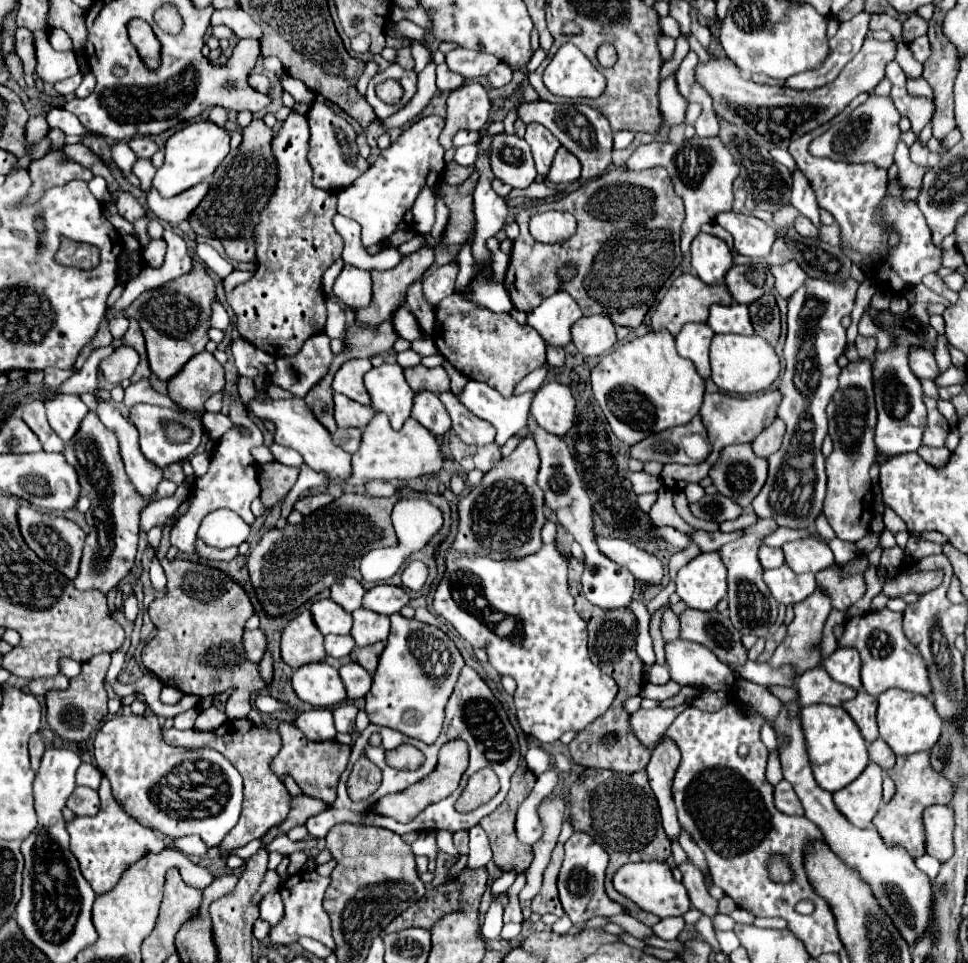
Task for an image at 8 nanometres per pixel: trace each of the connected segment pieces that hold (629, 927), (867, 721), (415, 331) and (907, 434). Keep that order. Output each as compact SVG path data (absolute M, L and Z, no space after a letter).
M611 916L609 920L611 920L611 922L615 922L615 924L619 924L619 926L623 926L631 936L635 936L635 938L639 938L639 940L651 938L651 936L655 934L649 926L645 926L643 922L635 920L633 916Z
M859 690L853 700L847 700L843 704L843 708L855 720L855 724L859 726L867 744L871 744L875 738L879 738L877 722L875 722L875 712L877 712L877 698L875 696L867 694L865 690Z
M401 306L397 312L395 312L395 318L391 318L397 334L409 342L413 340L419 340L419 338L429 338L421 328L419 328L419 322L417 318L407 310L407 306Z
M895 342L887 350L875 352L873 388L875 388L875 402L879 412L879 422L875 428L877 450L887 458L903 452L917 452L927 424L927 408L923 402L921 382L915 378L915 374L909 368L909 348L905 344Z

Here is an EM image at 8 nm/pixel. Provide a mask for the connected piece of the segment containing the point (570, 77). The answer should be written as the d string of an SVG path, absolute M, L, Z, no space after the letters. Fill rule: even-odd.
M563 44L545 68L543 82L557 96L597 98L605 90L605 78L573 44Z

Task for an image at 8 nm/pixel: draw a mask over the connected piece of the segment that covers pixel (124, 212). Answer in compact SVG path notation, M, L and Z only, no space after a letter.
M117 188L117 192L111 192L111 194L115 196L115 206L117 206L117 212L119 212L125 220L135 222L137 218L145 216L143 206L135 200L135 196L133 196L133 194L125 192L123 188Z

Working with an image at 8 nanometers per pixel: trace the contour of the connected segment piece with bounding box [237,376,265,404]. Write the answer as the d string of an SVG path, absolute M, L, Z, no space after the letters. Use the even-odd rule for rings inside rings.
M237 376L237 390L239 390L239 398L243 404L247 404L251 398L257 396L265 396L265 392L257 392L253 386L253 380L247 376Z

